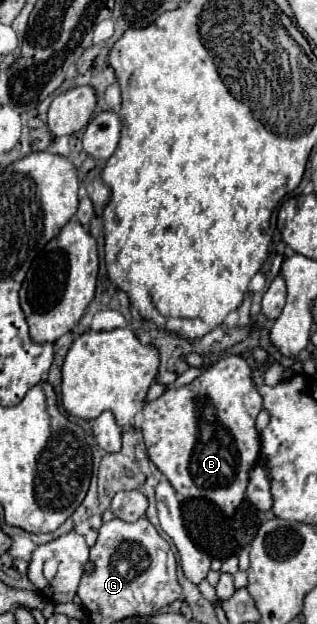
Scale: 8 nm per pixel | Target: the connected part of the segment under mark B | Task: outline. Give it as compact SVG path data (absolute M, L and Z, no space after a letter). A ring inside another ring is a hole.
M227 356L217 360L191 384L181 388L167 388L165 394L143 408L143 438L151 462L167 476L171 486L185 498L207 498L215 502L227 518L233 518L241 506L251 470L261 454L261 440L255 428L257 414L263 410L263 398L253 382L253 372L241 356Z

